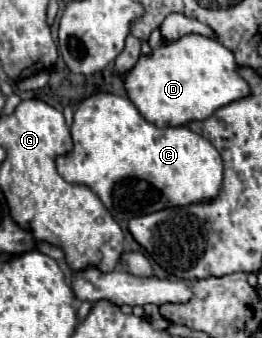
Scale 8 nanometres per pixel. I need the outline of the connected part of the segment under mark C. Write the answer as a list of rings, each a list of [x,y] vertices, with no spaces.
[[[95,91],[93,95],[83,99],[73,115],[71,139],[73,149],[67,155],[59,155],[55,159],[59,175],[69,183],[91,187],[115,221],[129,221],[133,217],[149,215],[165,207],[205,201],[215,197],[221,189],[223,163],[217,149],[205,137],[193,133],[189,127],[155,127],[137,113],[135,105],[127,97],[119,97],[107,91]]]

